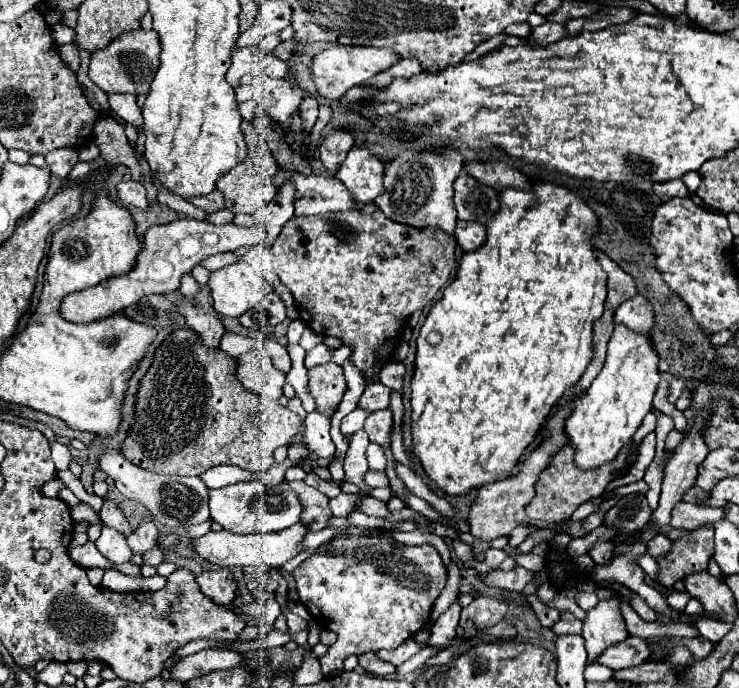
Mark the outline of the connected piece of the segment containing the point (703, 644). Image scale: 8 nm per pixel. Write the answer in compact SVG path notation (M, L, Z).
M681 638L681 642L685 642L685 646L689 646L689 650L693 650L693 658L701 660L701 658L707 658L713 650L713 644L705 638Z

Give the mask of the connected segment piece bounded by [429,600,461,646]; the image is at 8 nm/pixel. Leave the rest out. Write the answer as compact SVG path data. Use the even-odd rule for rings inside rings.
M455 600L433 624L433 630L431 630L431 640L429 640L429 646L441 646L441 644L447 644L449 640L455 638L457 634L457 624L459 624L459 612L461 612L461 606L459 602Z

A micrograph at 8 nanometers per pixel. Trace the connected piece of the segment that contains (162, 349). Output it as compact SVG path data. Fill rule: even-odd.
M177 328L155 350L153 364L139 382L135 422L121 442L121 454L155 474L201 476L205 470L231 464L251 472L269 470L273 452L303 432L303 420L279 402L257 398L237 382L237 358L209 348L197 332ZM269 412L263 426L253 426L249 414Z

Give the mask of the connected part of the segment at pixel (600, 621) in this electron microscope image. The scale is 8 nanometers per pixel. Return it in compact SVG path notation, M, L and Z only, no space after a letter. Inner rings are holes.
M601 600L593 610L587 612L583 622L583 638L587 650L587 664L597 662L597 658L617 642L627 638L625 620L619 612L619 600Z

